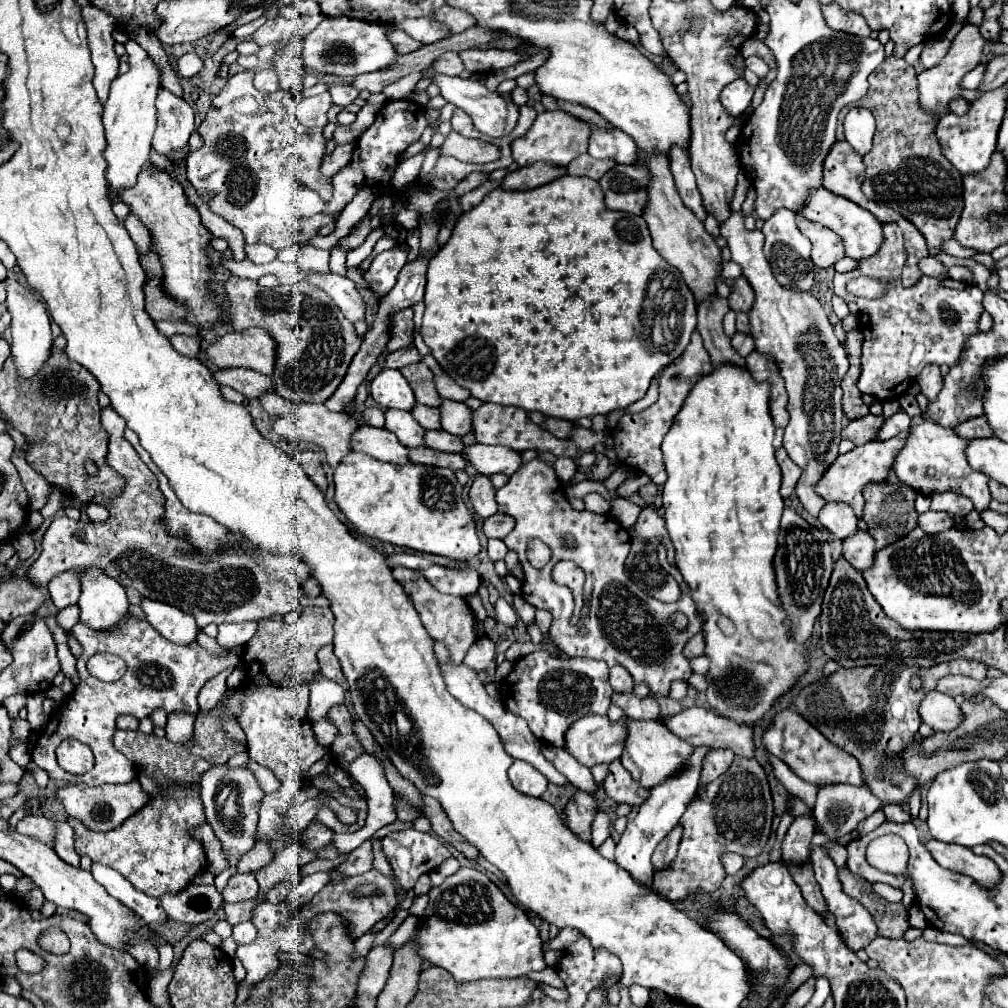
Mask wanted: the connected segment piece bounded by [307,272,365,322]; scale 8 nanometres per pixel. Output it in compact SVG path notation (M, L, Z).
M309 272L307 282L313 288L319 288L331 296L331 300L341 308L347 320L363 320L365 318L365 302L357 292L355 284L339 274L333 272Z

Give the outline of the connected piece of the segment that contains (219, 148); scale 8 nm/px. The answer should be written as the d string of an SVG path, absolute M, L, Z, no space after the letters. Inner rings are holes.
M251 70L231 76L231 78L227 80L225 88L213 98L211 108L209 108L205 120L203 120L201 126L197 128L197 132L203 136L205 144L203 144L201 150L189 154L189 158L187 158L187 178L189 178L189 182L193 184L193 188L195 188L199 194L211 196L209 202L207 202L209 208L211 208L211 212L223 216L227 222L231 222L233 226L237 226L237 228L243 232L247 244L264 243L271 246L276 251L283 250L286 247L291 248L291 246L295 246L295 244L297 244L297 246L309 246L309 240L319 234L319 228L323 228L323 226L331 224L339 218L339 215L335 216L335 214L333 214L333 216L329 216L329 214L319 213L325 210L325 202L321 199L325 199L328 202L333 195L333 184L331 184L331 182L333 182L333 180L331 180L333 176L323 176L323 172L321 172L321 162L323 162L323 152L325 152L325 144L323 144L323 136L321 136L323 130L321 130L321 128L305 128L305 126L301 126L301 122L297 124L297 118L295 118L295 106L297 106L297 102L295 102L295 98L293 98L293 94L291 94L289 90L282 90L280 86L277 90L273 90L273 92L263 92L263 90L259 90L259 88L255 86L255 76L257 76L257 73L251 72Z

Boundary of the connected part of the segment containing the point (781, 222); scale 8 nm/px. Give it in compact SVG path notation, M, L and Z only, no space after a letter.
M779 208L777 212L773 212L773 216L769 220L765 220L765 224L763 224L763 234L765 234L763 252L765 252L779 284L783 284L787 288L797 288L797 290L809 290L813 286L815 266L809 260L809 240L799 232L795 218L797 216L793 210Z

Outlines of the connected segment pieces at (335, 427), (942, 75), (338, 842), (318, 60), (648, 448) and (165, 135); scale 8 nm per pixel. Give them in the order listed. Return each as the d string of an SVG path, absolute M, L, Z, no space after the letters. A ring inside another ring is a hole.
M301 402L297 406L295 412L285 414L285 416L277 416L277 422L273 422L273 430L287 438L289 442L307 442L307 444L315 444L317 448L325 450L327 462L335 468L341 458L351 450L349 446L349 438L357 428L357 420L345 412L329 412L323 404L315 404L315 402Z
M967 24L955 36L947 56L937 66L923 70L919 74L919 106L921 106L921 110L929 112L935 120L941 120L945 114L949 114L949 102L961 96L961 92L963 92L961 80L967 72L971 72L981 62L981 54L983 54L985 44L987 44L987 40L981 36L979 26L973 26L973 24Z
M365 752L365 754L361 754L357 760L353 760L353 764L351 764L349 772L351 772L351 776L353 776L353 778L357 778L357 782L365 788L365 794L367 794L367 806L369 806L369 810L367 810L367 820L365 820L365 826L363 826L361 830L353 832L351 836L341 836L341 834L337 834L337 836L333 838L333 844L339 848L339 852L341 852L341 854L343 854L343 852L347 852L347 854L349 854L349 852L353 852L357 846L361 846L365 840L369 840L369 836L373 836L379 828L383 828L385 824L395 822L393 790L391 790L389 782L385 780L385 768L383 768L383 762L381 762L381 760L377 760L377 756L373 756L373 754Z
M325 16L323 22L313 32L307 34L301 56L303 56L305 68L309 72L333 74L333 76L341 76L341 78L391 68L397 64L397 58L399 58L397 50L393 48L391 40L387 38L387 26L373 24L367 20L347 18L347 16L341 16L341 18Z
M693 332L687 350L673 364L669 364L667 370L659 376L659 400L639 414L627 414L625 412L619 418L617 426L613 428L611 438L615 442L615 452L617 452L623 466L629 466L635 472L643 472L643 474L651 476L655 484L665 484L667 472L665 472L663 454L661 454L661 448L659 448L661 440L667 434L667 430L673 422L673 416L679 412L685 396L689 394L689 388L699 380L699 376L705 376L709 372L711 372L709 354L703 348L701 336L697 332Z
M161 88L157 96L157 130L153 148L161 156L169 156L187 146L189 136L195 132L193 108L183 100Z

